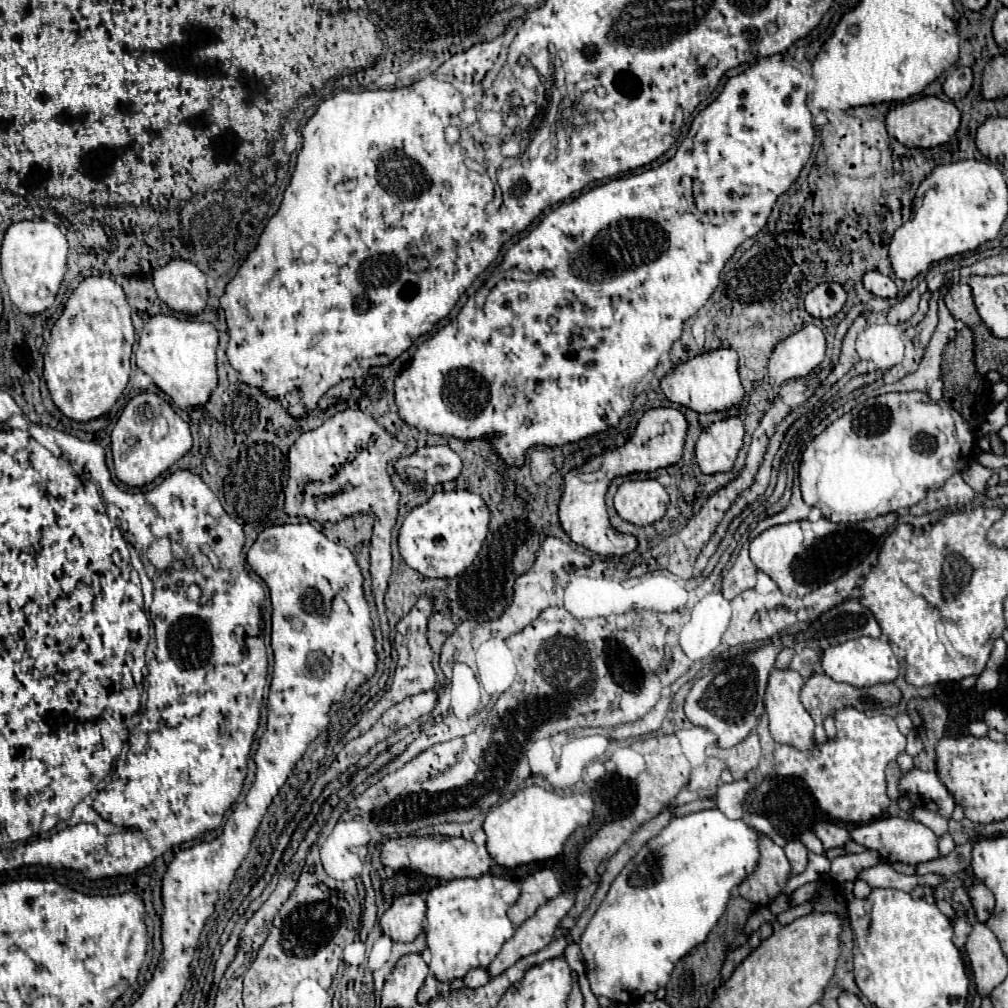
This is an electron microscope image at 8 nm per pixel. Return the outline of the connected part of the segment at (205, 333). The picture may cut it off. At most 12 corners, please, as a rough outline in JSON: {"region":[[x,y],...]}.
{"region":[[155,315],[135,363],[179,409],[217,387],[217,329]]}

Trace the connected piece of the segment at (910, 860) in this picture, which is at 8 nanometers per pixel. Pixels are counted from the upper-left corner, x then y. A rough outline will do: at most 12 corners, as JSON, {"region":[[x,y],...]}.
{"region":[[901,817],[853,829],[887,863],[939,857],[937,835]]}

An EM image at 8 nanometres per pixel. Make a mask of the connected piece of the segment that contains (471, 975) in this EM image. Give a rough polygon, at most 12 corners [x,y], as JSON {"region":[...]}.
{"region":[[471,969],[463,977],[465,987],[485,985],[491,975],[487,969]]}

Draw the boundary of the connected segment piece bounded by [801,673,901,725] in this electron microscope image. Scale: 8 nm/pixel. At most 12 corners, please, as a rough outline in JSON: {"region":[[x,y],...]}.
{"region":[[811,675],[801,701],[817,725],[843,707],[883,711],[899,705],[895,683],[857,689]]}

